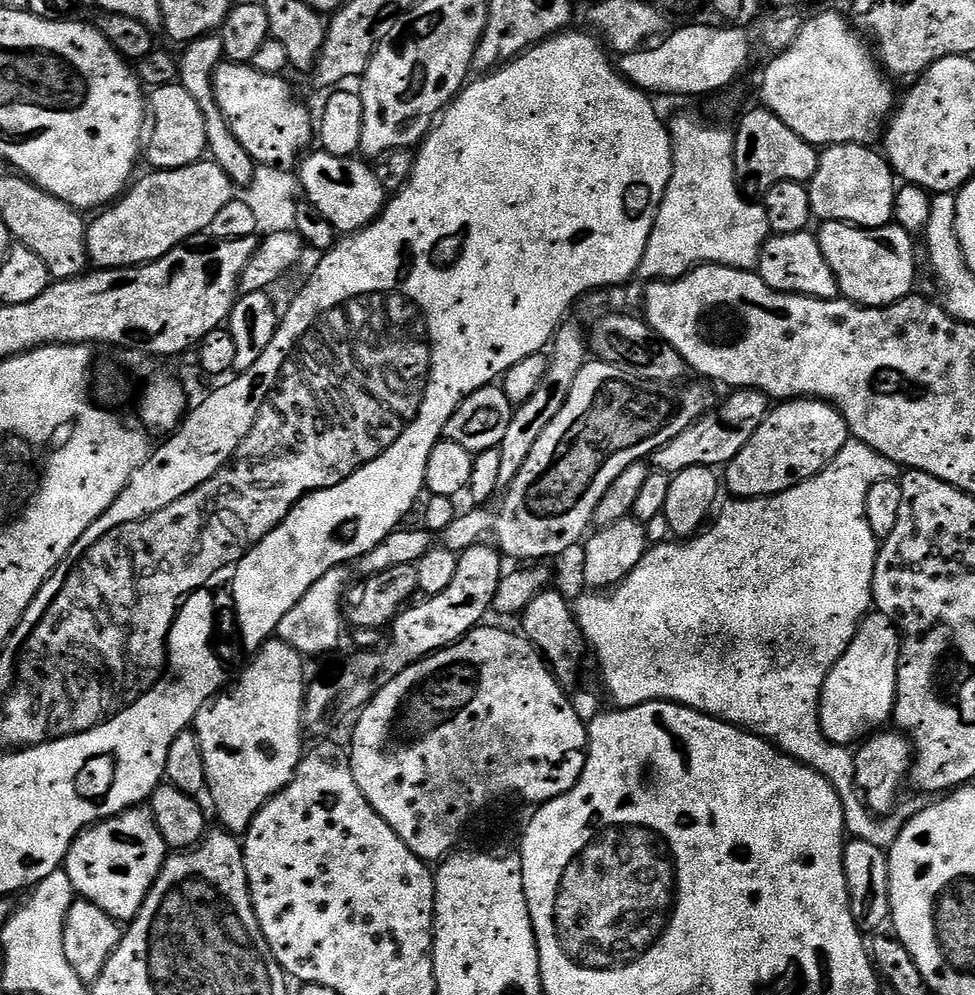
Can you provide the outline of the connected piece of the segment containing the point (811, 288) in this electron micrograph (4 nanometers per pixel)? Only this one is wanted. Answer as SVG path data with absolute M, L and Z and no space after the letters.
M808 230L798 234L769 235L760 252L758 275L766 282L766 286L786 294L813 296L819 300L834 300L840 296L834 270L830 270L830 262L826 262L822 246Z

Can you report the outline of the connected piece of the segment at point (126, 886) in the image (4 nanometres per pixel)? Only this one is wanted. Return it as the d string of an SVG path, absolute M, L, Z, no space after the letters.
M137 806L121 816L93 823L70 846L62 870L70 878L77 897L94 902L117 922L131 922L160 876L170 849L165 844L151 811Z

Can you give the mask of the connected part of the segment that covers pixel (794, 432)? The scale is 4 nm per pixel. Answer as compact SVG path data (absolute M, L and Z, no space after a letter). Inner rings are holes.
M801 398L799 400L790 400L780 402L769 411L767 418L762 422L762 426L758 426L758 430L754 434L754 438L750 438L750 442L746 446L742 446L742 450L738 450L738 454L727 464L722 472L722 484L725 489L732 491L731 494L737 500L759 500L761 496L777 496L779 492L790 490L794 486L798 486L802 482L806 482L811 476L817 476L819 472L827 466L830 461L838 454L838 450L842 450L842 446L848 443L850 433L848 431L848 423L844 420L842 414L827 400L813 400L811 398Z

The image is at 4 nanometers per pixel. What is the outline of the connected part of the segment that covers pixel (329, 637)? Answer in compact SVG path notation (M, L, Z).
M346 566L332 568L322 578L318 578L318 582L314 582L314 586L306 590L306 594L296 603L294 609L290 610L276 627L278 639L298 650L305 658L330 653L339 644L342 626L344 627L342 600L334 595L345 593L351 583L349 570Z

